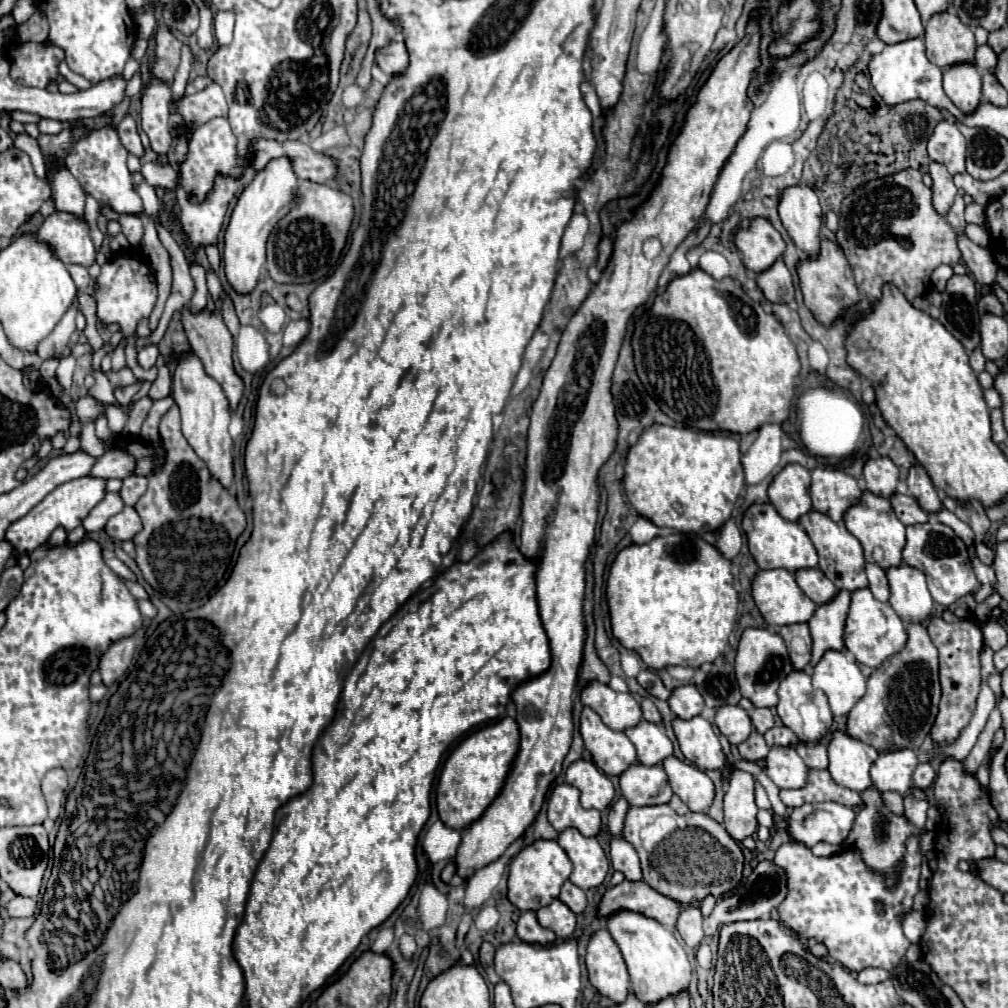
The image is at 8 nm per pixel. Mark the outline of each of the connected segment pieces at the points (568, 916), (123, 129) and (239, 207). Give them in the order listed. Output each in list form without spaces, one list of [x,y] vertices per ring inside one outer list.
[[[554,900],[550,906],[538,910],[536,916],[538,916],[538,922],[542,926],[550,928],[560,940],[570,938],[574,928],[576,928],[576,916],[574,916],[574,912],[566,904],[562,904],[560,900]]]
[[[126,114],[120,124],[118,124],[118,136],[124,144],[124,148],[136,156],[142,156],[144,154],[144,148],[140,144],[140,136],[138,136],[138,130],[136,130],[136,122],[130,114]]]
[[[278,158],[262,170],[262,174],[254,176],[254,182],[244,188],[240,194],[234,212],[230,216],[228,228],[224,232],[224,272],[228,284],[242,296],[250,294],[260,278],[260,272],[266,264],[266,240],[270,230],[276,226],[280,218],[284,218],[294,206],[298,180],[290,168],[286,158]]]

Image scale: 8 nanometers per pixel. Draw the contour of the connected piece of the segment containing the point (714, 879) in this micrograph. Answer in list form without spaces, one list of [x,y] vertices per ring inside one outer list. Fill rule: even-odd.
[[[668,804],[660,806],[632,806],[626,814],[624,822],[624,838],[636,848],[642,864],[644,880],[658,892],[682,902],[682,906],[688,904],[702,904],[704,896],[710,892],[714,896],[724,894],[740,880],[740,872],[744,866],[744,856],[740,850],[740,844],[734,842],[726,830],[708,818],[706,814],[688,812],[684,816],[676,814]],[[658,818],[666,818],[666,830],[664,838],[660,842],[652,842],[650,850],[646,850],[642,842],[642,830],[646,826],[652,826]],[[668,838],[668,850],[658,850],[658,846]]]

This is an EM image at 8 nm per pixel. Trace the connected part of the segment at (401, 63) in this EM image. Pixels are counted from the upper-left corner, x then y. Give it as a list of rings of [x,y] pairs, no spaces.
[[[390,42],[382,48],[376,50],[376,64],[388,74],[398,74],[402,70],[406,70],[406,48],[404,48],[404,42]]]

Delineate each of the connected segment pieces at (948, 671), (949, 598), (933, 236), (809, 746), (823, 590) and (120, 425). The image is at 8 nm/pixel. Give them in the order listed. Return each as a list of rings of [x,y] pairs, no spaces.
[[[930,618],[928,634],[940,652],[940,684],[942,684],[940,712],[930,730],[930,736],[934,744],[946,746],[956,742],[956,738],[968,726],[976,710],[976,698],[980,692],[980,660],[978,658],[984,646],[984,638],[982,638],[980,626],[972,620],[960,620],[950,624],[942,618]]]
[[[932,520],[926,524],[910,524],[906,526],[906,544],[902,550],[902,560],[904,564],[910,564],[926,574],[928,580],[928,590],[934,598],[934,602],[942,606],[954,604],[958,598],[970,594],[974,586],[978,584],[976,574],[972,566],[968,564],[968,550],[962,546],[960,536],[946,524]]]
[[[908,168],[870,180],[842,200],[836,242],[844,250],[858,290],[864,296],[878,300],[882,296],[882,284],[892,282],[908,300],[912,300],[914,296],[928,292],[934,268],[960,262],[960,250],[954,238],[956,234],[962,234],[966,226],[964,198],[957,195],[950,216],[942,218],[932,208],[930,196],[932,192],[922,184],[922,172]]]
[[[798,742],[796,752],[806,762],[808,768],[826,768],[826,746],[820,742]]]
[[[802,568],[794,574],[794,578],[796,578],[796,584],[800,586],[800,590],[816,604],[824,604],[824,602],[832,600],[834,594],[838,592],[836,586],[818,568]]]
[[[132,402],[129,404],[129,409],[127,413],[124,413],[122,409],[115,406],[107,407],[106,418],[109,428],[113,433],[121,433],[128,420],[128,413],[131,412],[133,405],[134,403]]]

